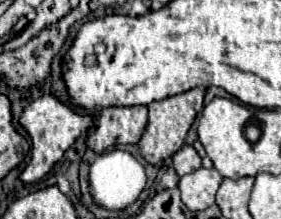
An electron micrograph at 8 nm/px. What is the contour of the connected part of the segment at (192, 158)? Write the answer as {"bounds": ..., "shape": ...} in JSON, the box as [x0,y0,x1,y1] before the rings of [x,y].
{"bounds":[173,144,201,176],"shape":[[[185,144],[175,156],[173,156],[173,168],[177,170],[179,176],[183,174],[189,174],[193,170],[197,170],[201,166],[201,158],[197,154],[197,150],[189,144]]]}

